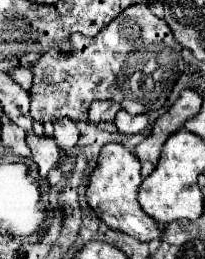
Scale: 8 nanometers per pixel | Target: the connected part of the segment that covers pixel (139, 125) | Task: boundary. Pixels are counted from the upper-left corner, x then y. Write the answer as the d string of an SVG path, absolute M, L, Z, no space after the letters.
M119 111L113 123L117 125L119 133L125 133L125 135L143 133L143 131L149 127L147 115L129 115L129 113L125 113L125 111Z

